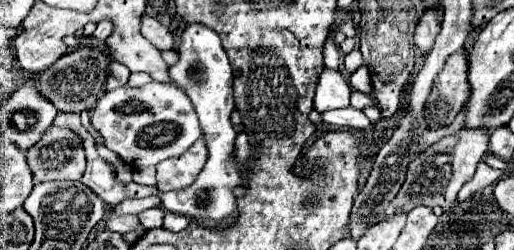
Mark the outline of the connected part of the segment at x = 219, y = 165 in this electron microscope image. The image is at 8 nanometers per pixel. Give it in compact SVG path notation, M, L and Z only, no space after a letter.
M201 23L187 25L181 35L179 61L169 67L169 79L189 95L197 111L209 155L197 179L181 191L159 193L161 203L171 213L187 215L189 219L197 223L209 221L209 225L221 227L221 223L235 217L237 213L237 197L233 195L233 189L237 189L243 183L241 171L245 171L245 163L235 157L237 131L233 129L233 123L231 123L231 113L235 109L233 71L231 71L231 63L225 55L219 35Z

